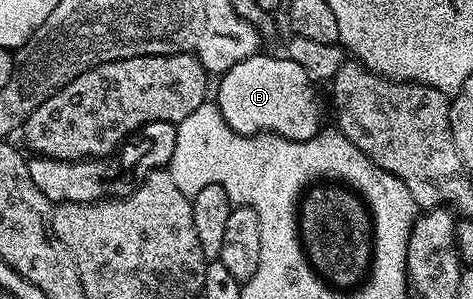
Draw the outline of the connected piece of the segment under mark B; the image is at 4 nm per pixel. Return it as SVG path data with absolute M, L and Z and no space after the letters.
M257 53L219 76L215 102L229 127L242 136L269 132L288 140L308 140L317 135L322 123L322 107L314 93L314 83L302 65L291 58Z

